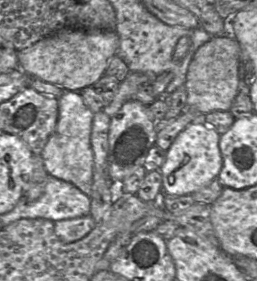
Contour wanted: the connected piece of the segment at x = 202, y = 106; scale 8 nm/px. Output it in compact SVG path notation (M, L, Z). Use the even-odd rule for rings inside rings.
M226 35L213 36L197 49L184 84L189 109L201 116L212 111L229 111L239 93L240 54L238 41Z

